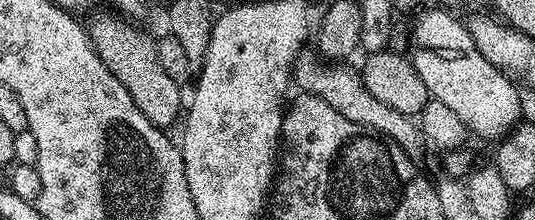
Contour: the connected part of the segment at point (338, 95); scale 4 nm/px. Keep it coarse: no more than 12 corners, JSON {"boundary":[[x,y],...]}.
{"boundary":[[299,62],[297,86],[418,156],[411,116],[376,101],[357,70]]}

